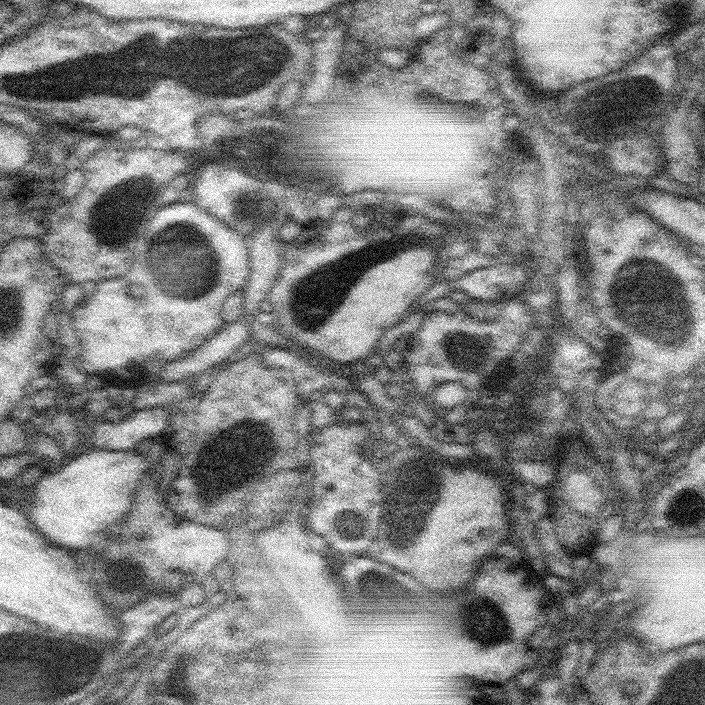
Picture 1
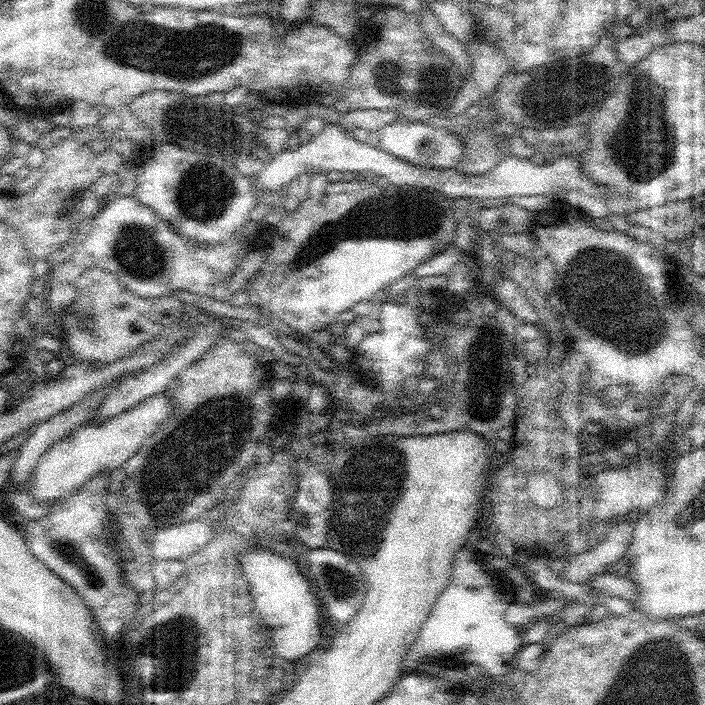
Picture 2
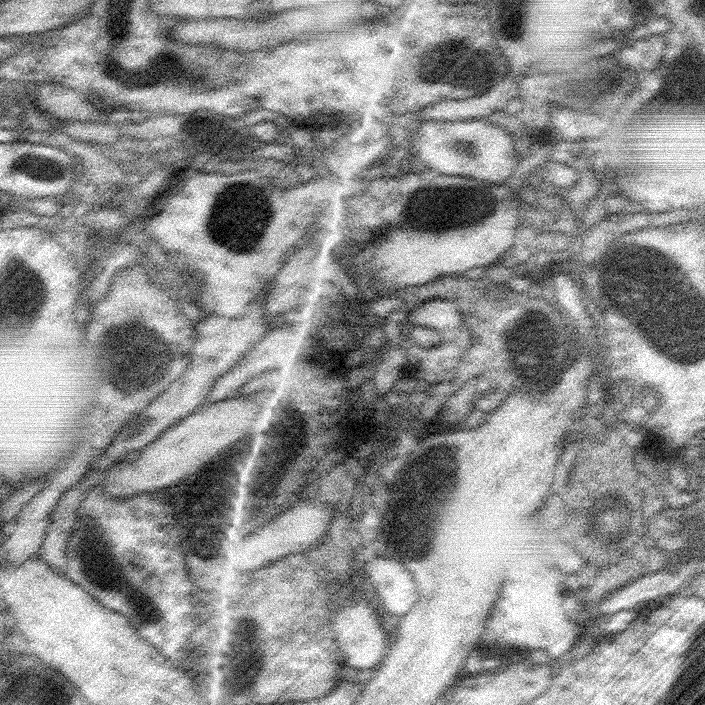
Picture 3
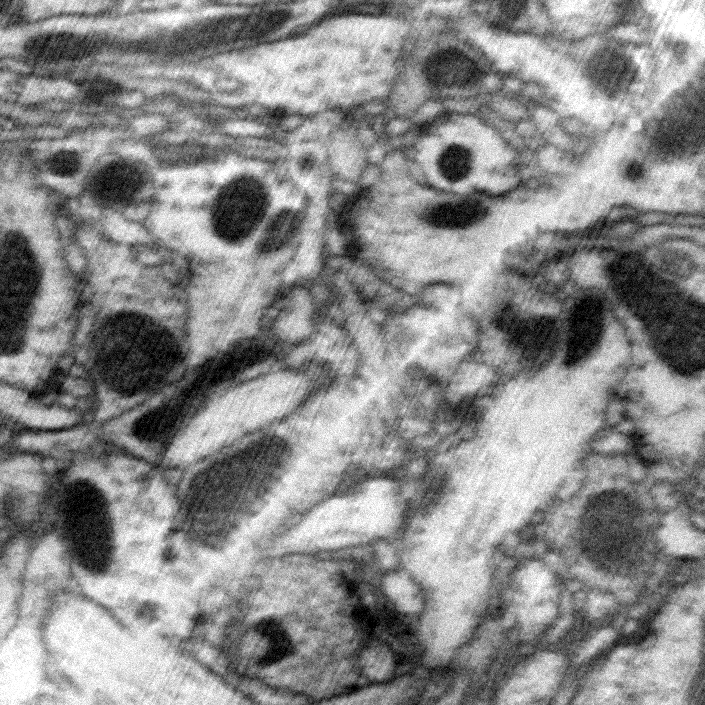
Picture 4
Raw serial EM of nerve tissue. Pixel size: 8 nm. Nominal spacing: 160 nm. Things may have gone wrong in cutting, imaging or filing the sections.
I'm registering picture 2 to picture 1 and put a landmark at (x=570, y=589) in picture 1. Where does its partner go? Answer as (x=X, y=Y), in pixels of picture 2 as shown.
(x=525, y=578)

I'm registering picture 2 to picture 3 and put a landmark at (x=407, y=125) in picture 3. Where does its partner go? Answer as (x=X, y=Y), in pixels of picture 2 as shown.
(x=369, y=122)

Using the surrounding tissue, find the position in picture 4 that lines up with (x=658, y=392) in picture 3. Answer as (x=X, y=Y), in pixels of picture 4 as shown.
(x=661, y=396)

